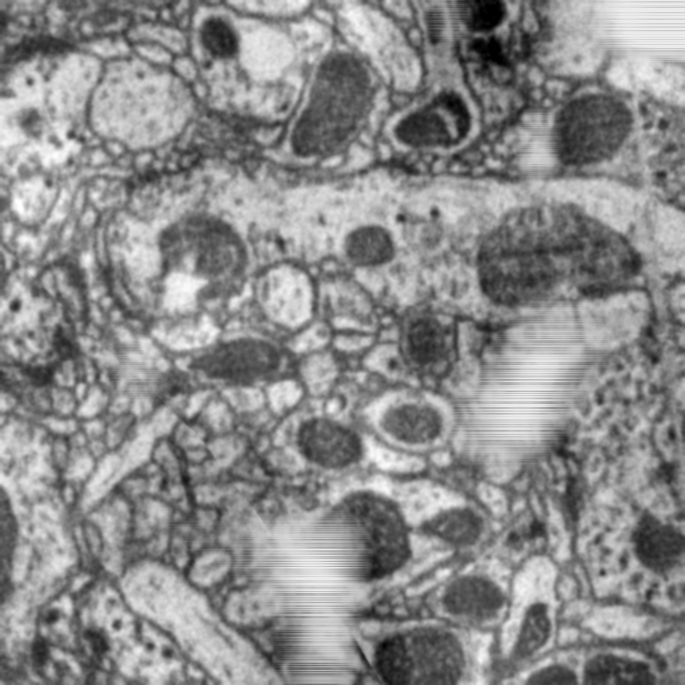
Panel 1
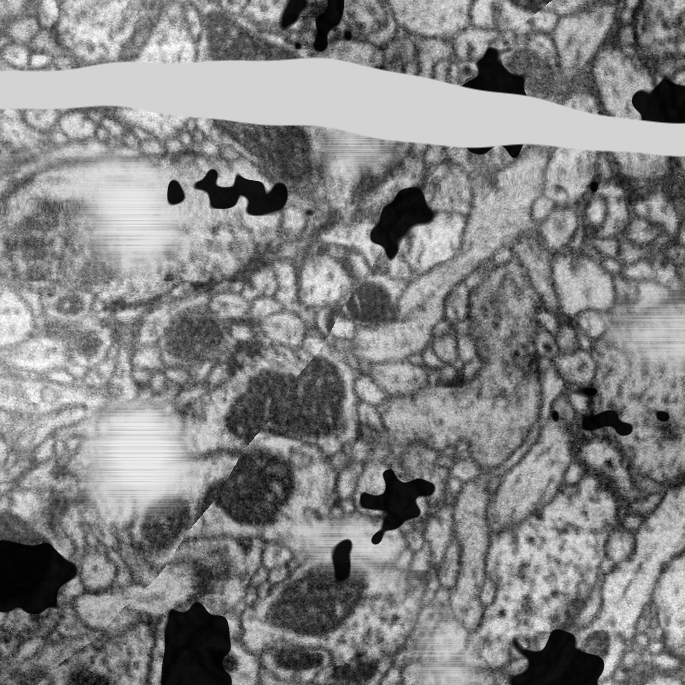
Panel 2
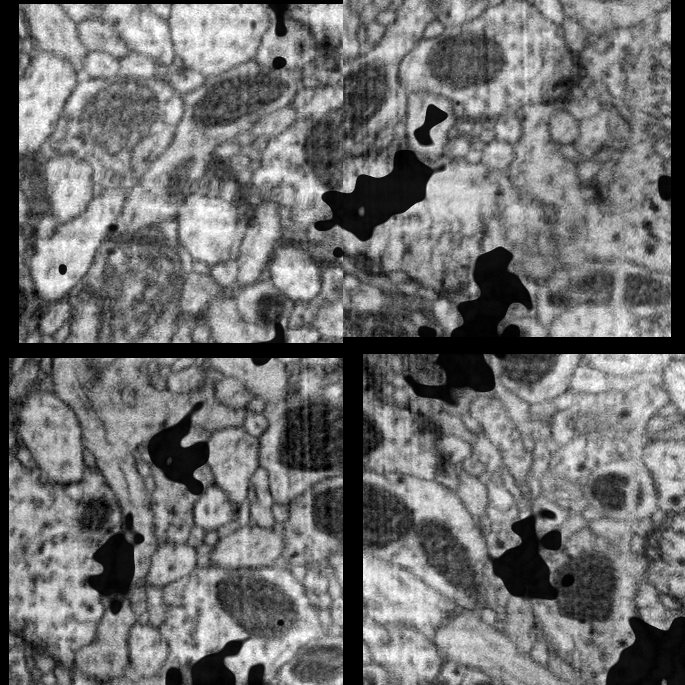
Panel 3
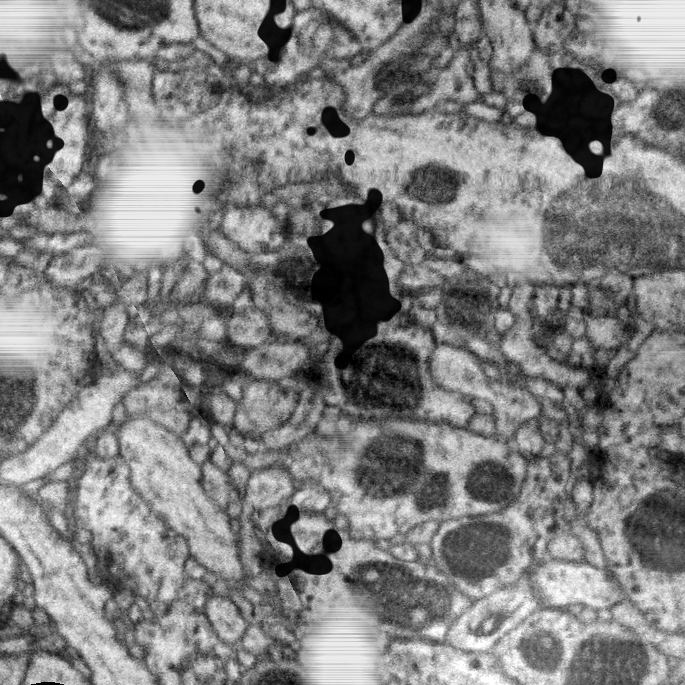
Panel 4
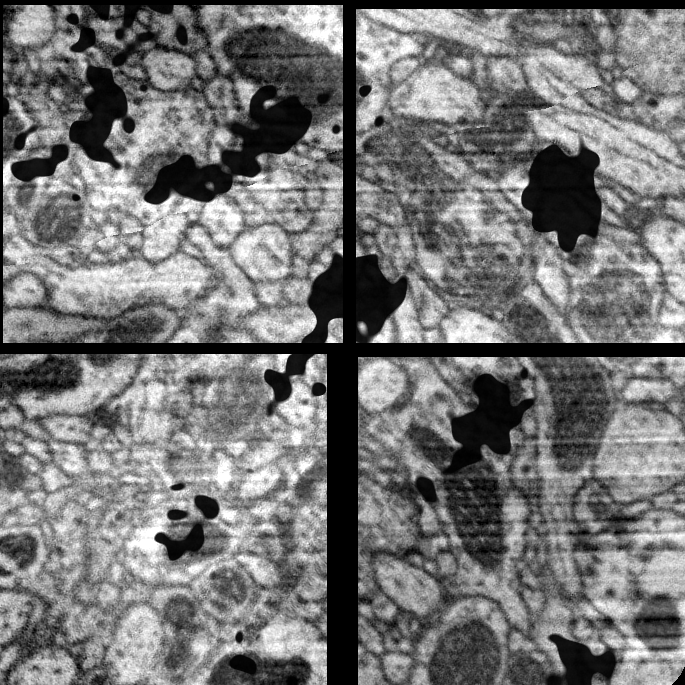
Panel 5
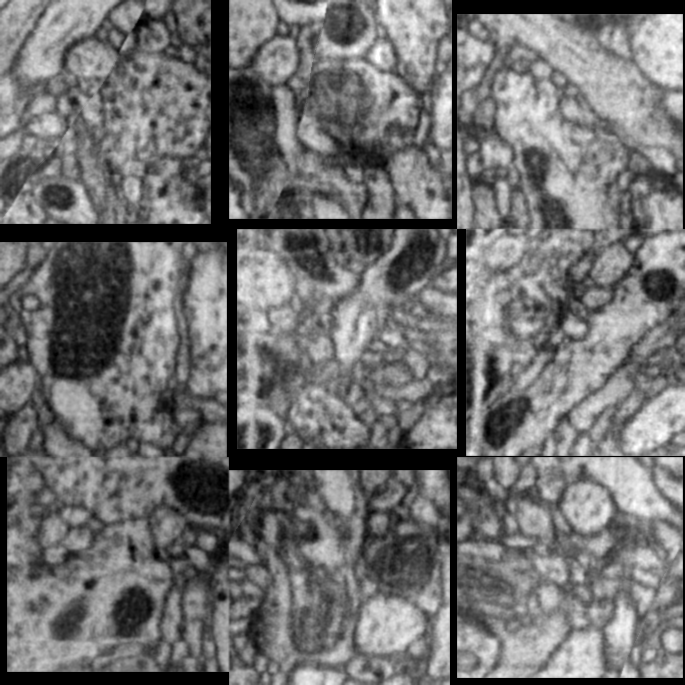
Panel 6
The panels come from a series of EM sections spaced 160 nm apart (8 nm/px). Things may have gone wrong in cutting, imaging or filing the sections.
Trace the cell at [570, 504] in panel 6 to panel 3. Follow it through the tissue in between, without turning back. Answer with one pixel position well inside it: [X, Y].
[293, 272]

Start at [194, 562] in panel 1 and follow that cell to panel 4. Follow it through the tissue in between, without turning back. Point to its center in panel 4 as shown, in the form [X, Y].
[267, 487]

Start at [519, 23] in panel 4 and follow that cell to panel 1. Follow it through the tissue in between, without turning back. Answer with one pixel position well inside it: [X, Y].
[398, 67]

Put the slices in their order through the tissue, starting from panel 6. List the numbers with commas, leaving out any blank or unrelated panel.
6, 5, 3, 2, 4, 1

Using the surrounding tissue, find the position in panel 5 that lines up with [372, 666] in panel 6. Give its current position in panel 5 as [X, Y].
[410, 82]

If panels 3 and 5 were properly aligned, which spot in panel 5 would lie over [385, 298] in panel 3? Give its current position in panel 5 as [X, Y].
[270, 472]

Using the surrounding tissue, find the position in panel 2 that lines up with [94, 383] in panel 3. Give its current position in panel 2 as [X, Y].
[517, 385]

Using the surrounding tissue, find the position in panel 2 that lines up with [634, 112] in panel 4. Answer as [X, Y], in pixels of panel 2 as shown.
[43, 132]

